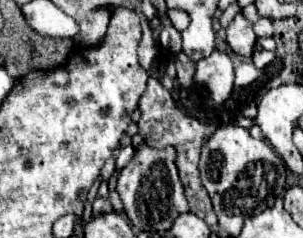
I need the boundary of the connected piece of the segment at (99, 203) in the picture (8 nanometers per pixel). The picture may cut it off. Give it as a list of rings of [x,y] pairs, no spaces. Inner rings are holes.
[[[104,180],[98,188],[98,196],[94,200],[94,214],[100,214],[100,210],[112,210],[112,204],[108,200],[108,180]]]

